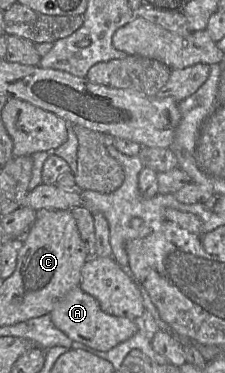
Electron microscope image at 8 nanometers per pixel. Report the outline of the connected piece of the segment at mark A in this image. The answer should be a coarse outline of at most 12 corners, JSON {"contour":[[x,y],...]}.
{"contour":[[72,288],[49,315],[73,341],[109,351],[138,333]]}

